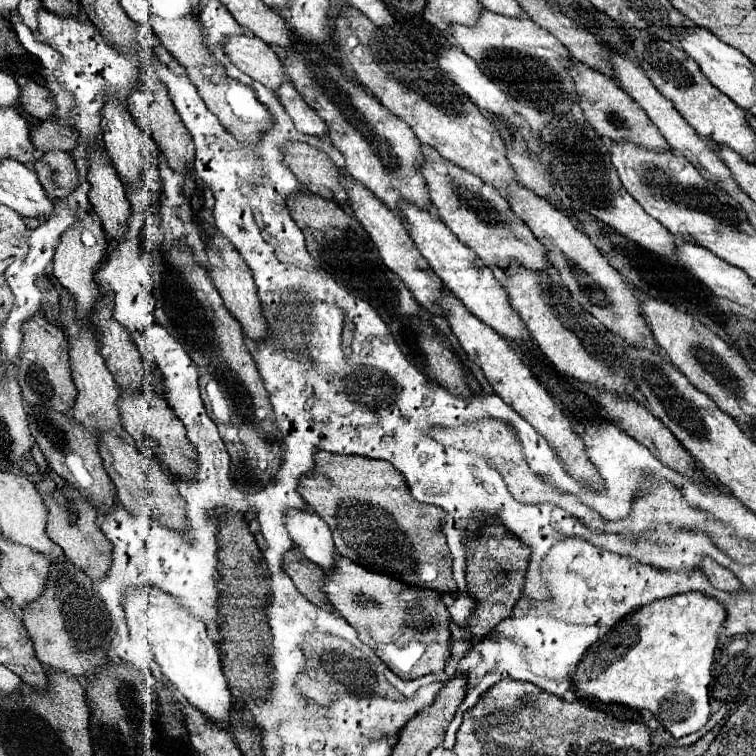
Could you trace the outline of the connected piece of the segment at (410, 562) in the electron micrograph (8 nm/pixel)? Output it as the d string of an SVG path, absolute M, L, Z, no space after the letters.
M316 452L314 476L300 480L298 492L330 526L340 556L408 586L420 584L420 588L456 594L452 554L442 534L446 512L414 500L406 478L392 464L362 456Z

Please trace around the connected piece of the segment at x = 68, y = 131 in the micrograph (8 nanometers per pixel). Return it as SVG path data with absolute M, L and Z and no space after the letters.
M44 120L32 128L32 144L40 152L72 152L78 146L76 138L78 132L74 128L70 128L68 124L58 124L54 120Z

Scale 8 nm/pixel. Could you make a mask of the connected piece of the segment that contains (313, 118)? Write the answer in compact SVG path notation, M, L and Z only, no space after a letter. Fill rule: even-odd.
M290 82L282 84L276 96L282 102L282 106L286 108L288 116L292 118L298 132L310 134L310 136L316 136L316 138L322 138L324 134L328 134L324 120L302 100L302 96L294 90L294 86Z

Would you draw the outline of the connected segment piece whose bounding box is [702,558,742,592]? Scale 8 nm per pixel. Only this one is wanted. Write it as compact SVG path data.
M706 558L702 562L702 572L712 582L712 586L718 588L718 590L726 590L726 592L738 592L738 590L742 590L742 582L730 570L722 568L714 560L708 560Z

